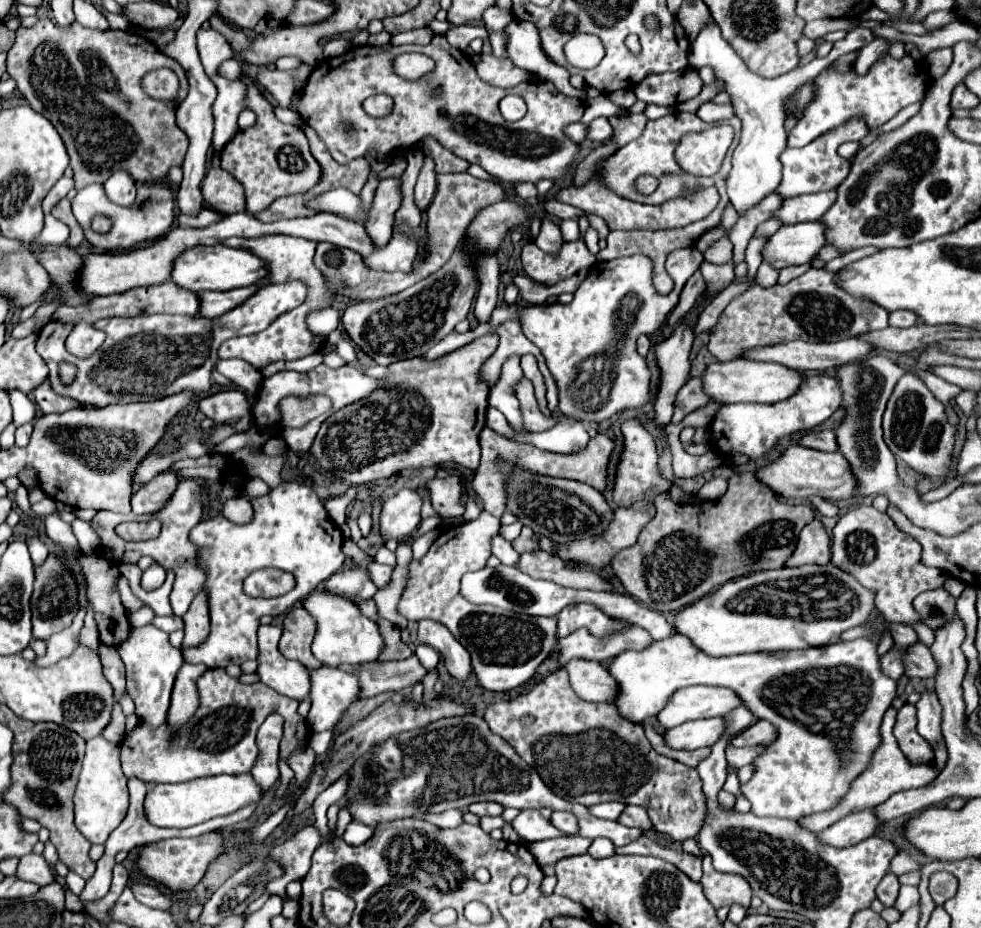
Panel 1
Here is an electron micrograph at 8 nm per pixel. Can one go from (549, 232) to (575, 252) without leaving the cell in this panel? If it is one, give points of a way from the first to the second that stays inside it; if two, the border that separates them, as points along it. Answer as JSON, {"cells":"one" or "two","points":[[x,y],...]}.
{"cells":"two","points":[[534,242],[542,251],[544,251],[545,254],[551,255],[553,257],[559,255],[560,249],[563,248],[565,242]]}

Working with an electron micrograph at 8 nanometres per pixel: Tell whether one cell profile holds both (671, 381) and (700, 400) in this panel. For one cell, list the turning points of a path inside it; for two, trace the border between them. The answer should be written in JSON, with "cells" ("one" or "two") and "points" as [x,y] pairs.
{"cells":"two","points":[[671,422],[671,418],[674,412],[674,403],[678,391],[687,383],[687,380],[689,378]]}

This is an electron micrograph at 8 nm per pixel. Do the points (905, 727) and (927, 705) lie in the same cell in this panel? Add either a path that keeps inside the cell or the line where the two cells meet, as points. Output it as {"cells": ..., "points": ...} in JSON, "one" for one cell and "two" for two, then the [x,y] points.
{"cells":"two","points":[[913,705],[915,707],[915,718],[917,722],[918,733],[924,739],[926,739],[926,741],[928,741],[929,744],[932,745]]}

